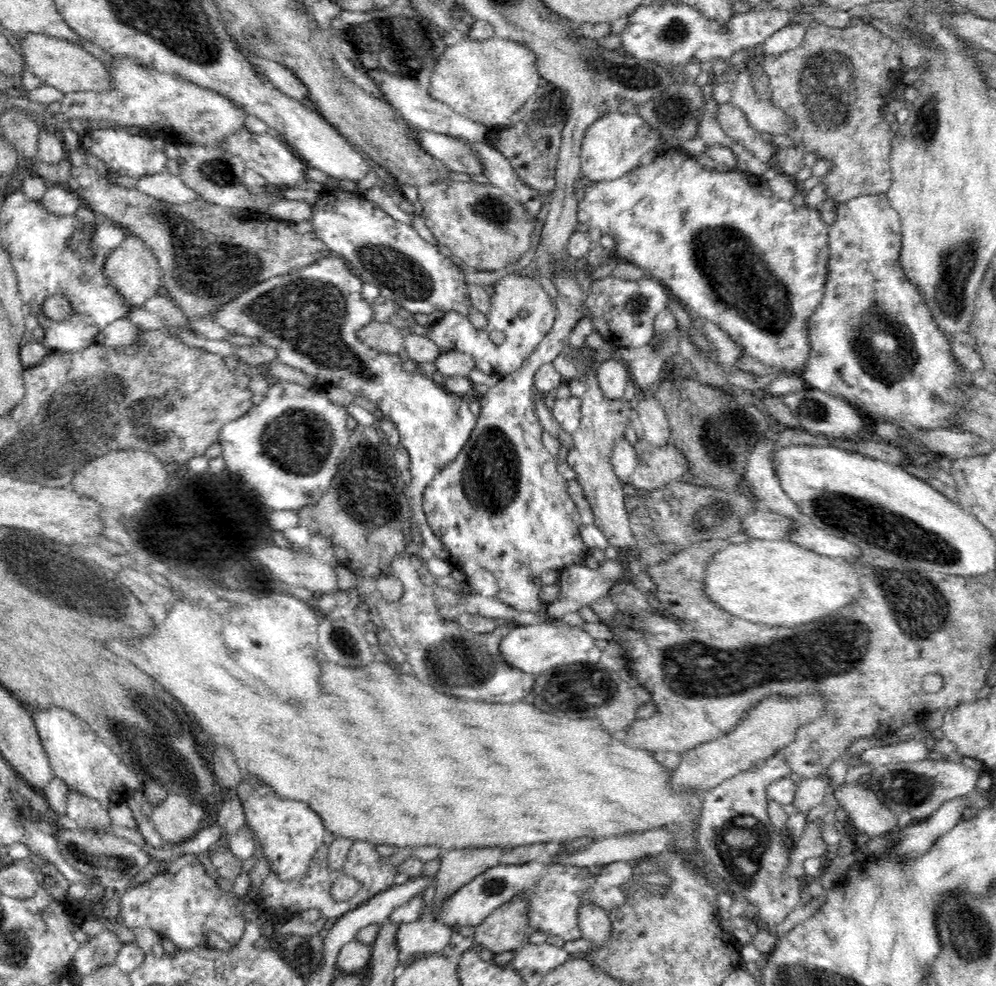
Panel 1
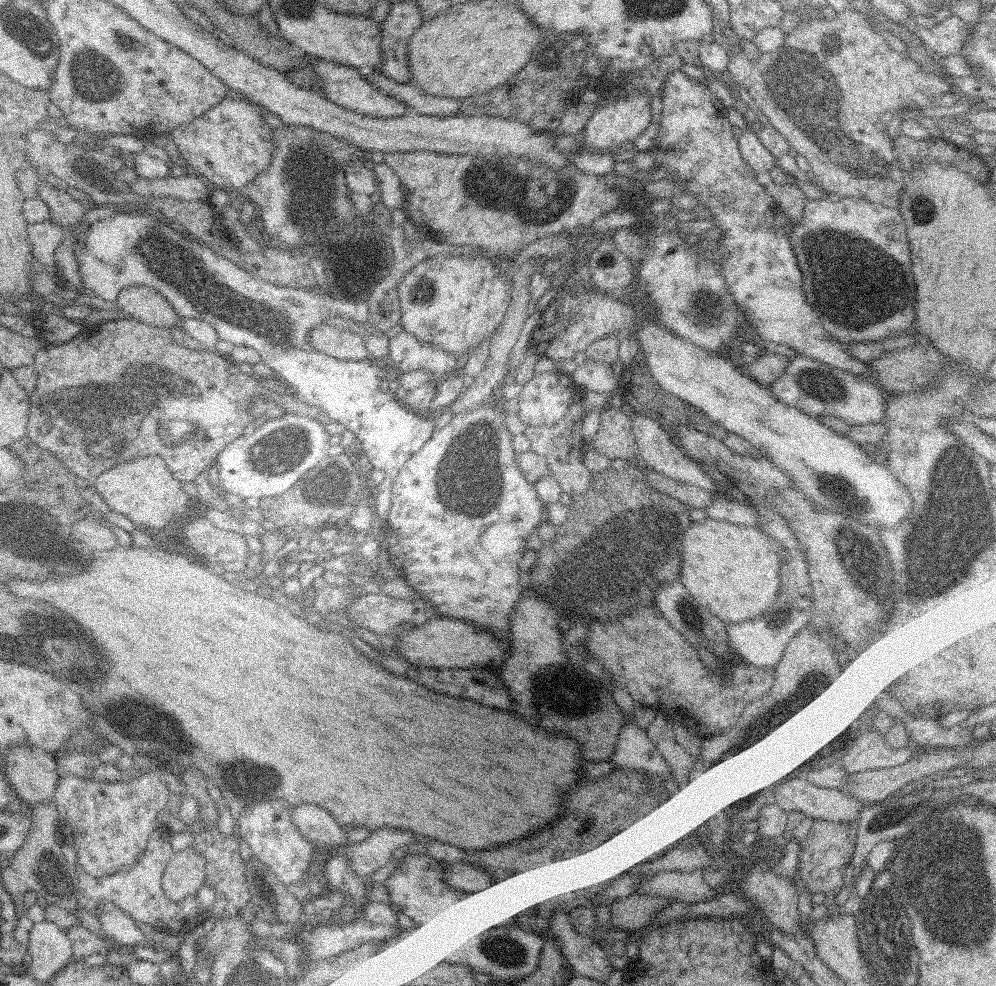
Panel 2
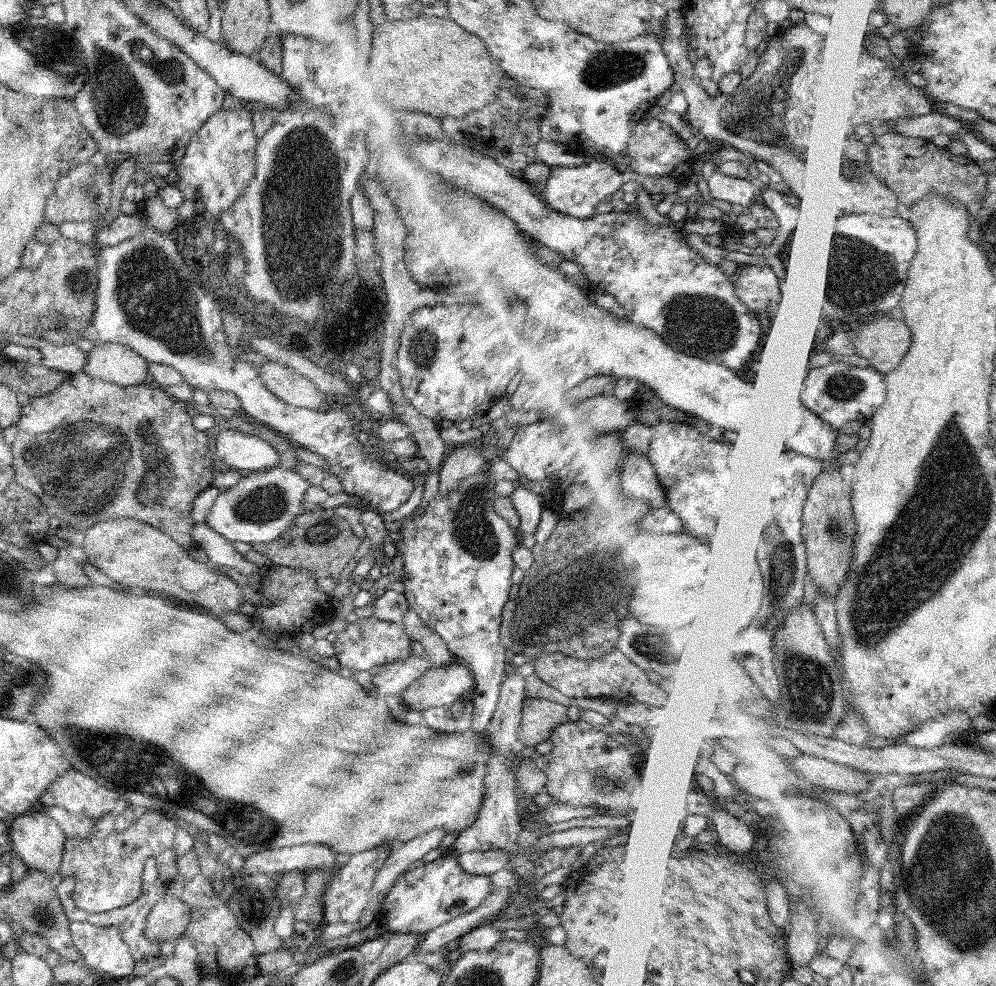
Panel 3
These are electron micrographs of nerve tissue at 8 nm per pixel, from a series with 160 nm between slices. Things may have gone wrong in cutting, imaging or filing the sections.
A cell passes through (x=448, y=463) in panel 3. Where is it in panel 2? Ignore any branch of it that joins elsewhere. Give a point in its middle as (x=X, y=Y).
(x=502, y=345)

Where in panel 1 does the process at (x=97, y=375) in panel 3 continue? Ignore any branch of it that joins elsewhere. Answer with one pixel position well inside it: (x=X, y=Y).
(x=133, y=268)

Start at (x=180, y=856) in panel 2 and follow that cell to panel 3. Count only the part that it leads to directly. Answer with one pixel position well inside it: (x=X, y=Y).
(x=169, y=920)

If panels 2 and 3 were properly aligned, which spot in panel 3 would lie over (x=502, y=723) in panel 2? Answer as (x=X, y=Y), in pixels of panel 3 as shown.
(x=490, y=731)

